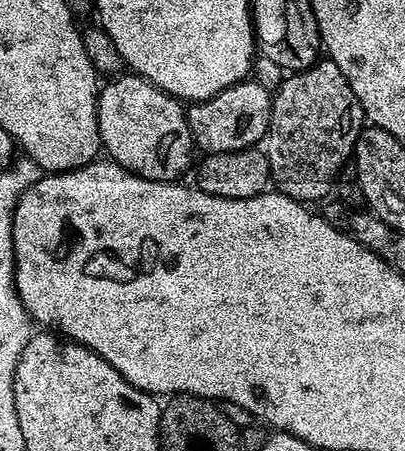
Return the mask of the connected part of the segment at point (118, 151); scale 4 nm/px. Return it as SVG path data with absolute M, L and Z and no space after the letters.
M124 72L105 82L108 83L103 83L96 103L103 153L139 178L155 182L183 179L183 174L193 169L194 151L185 107L139 74Z

